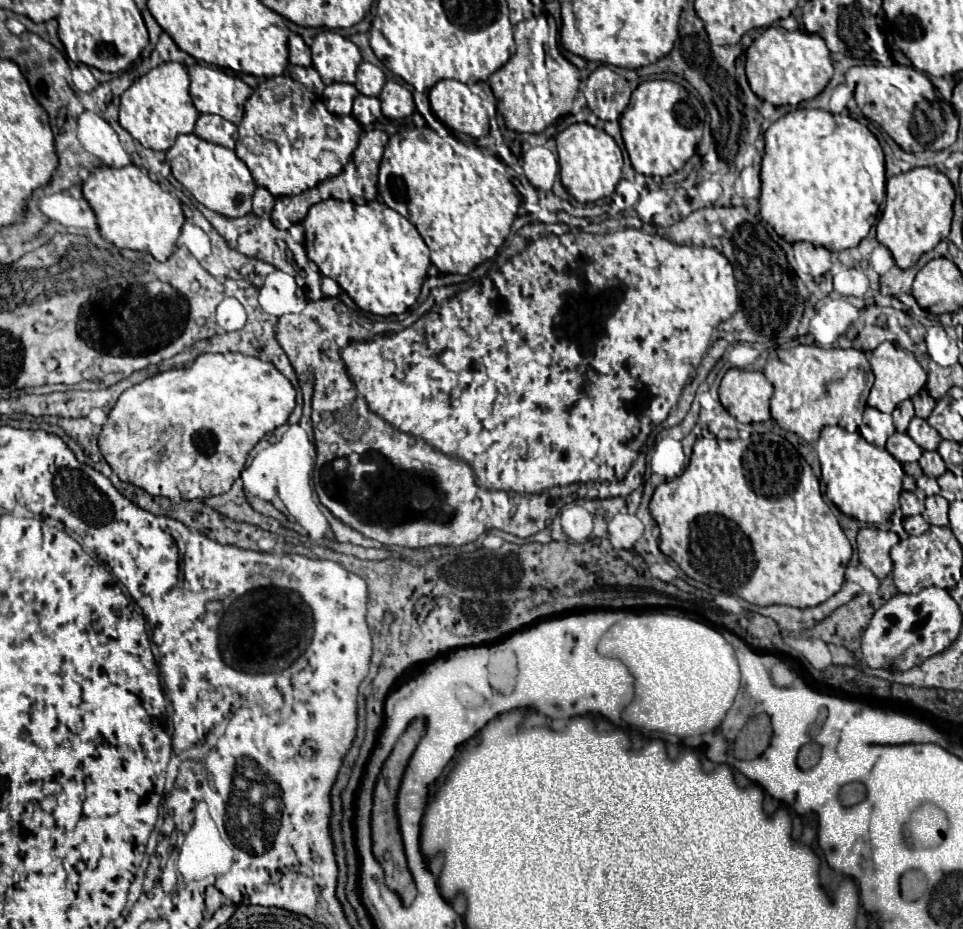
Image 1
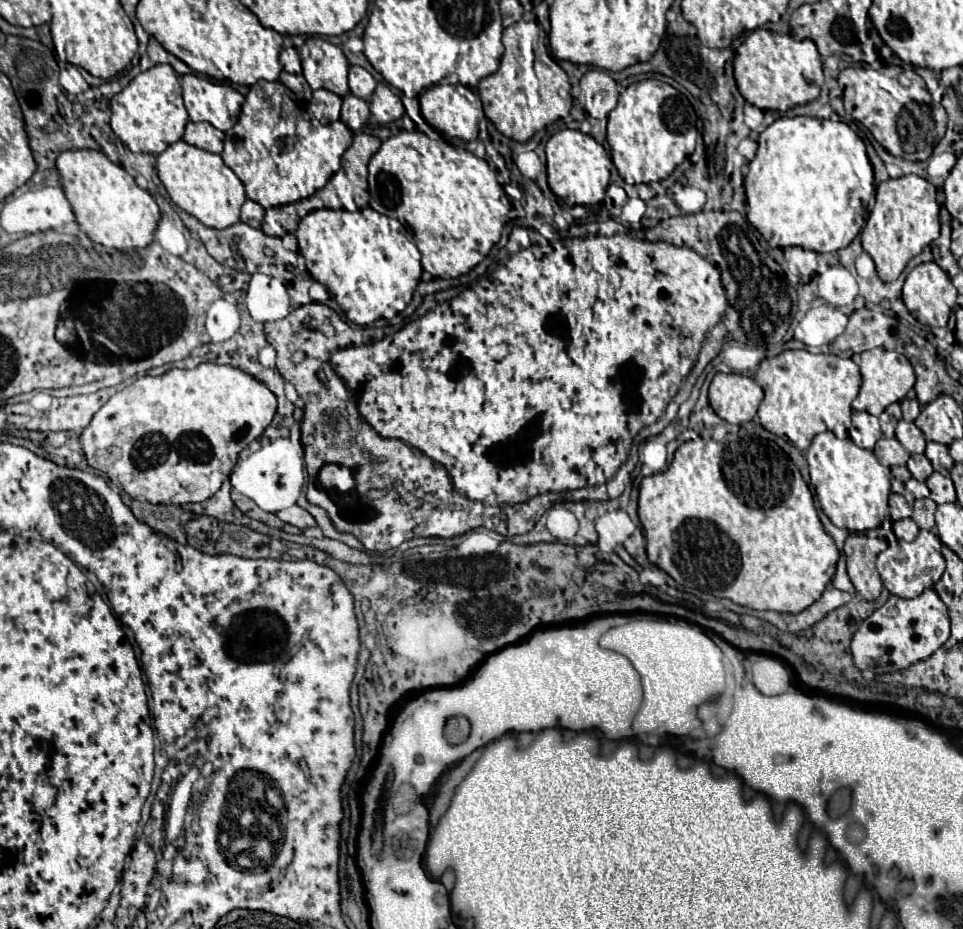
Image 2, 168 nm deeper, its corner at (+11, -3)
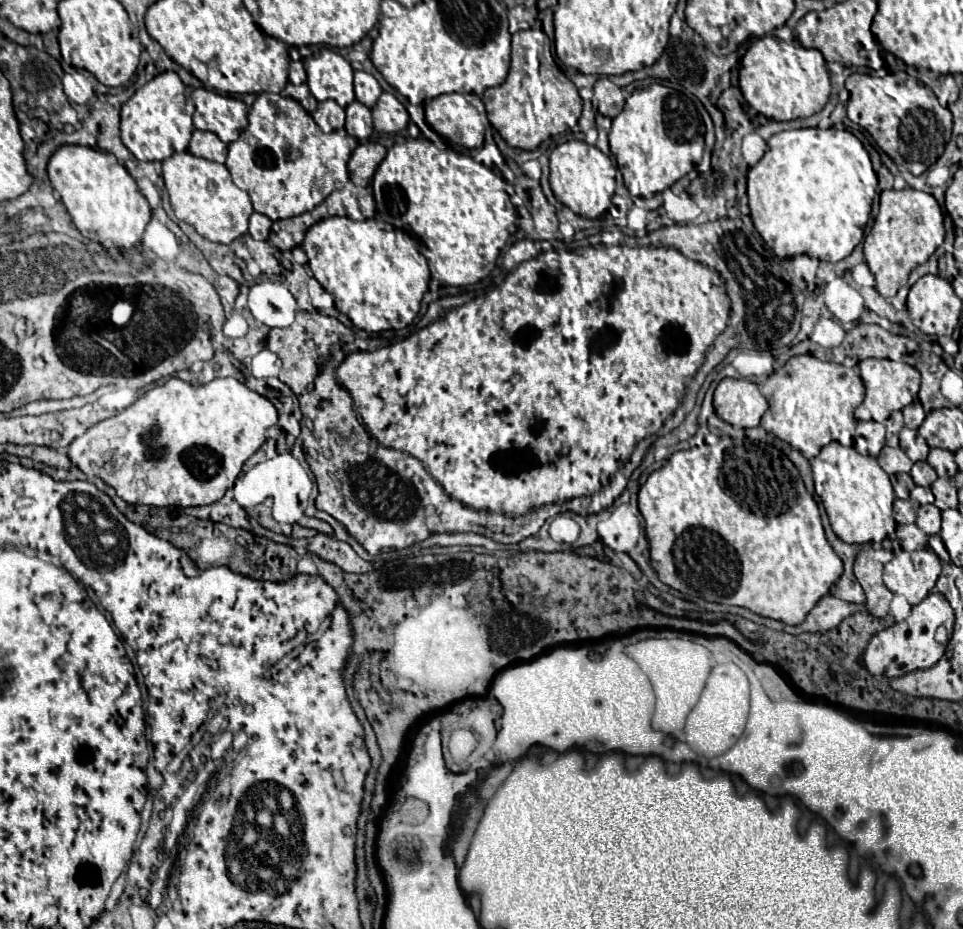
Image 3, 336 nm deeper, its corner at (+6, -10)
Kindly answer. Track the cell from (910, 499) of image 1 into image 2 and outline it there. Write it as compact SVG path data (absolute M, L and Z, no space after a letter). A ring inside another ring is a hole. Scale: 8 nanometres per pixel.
M891 493L891 497L889 497L889 512L893 521L899 521L899 519L905 519L912 515L913 509L911 505L907 505L903 495Z

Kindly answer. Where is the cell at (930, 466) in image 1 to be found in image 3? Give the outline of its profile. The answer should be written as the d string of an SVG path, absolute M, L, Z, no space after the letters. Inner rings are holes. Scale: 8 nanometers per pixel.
M916 462L916 464L912 466L912 470L910 470L910 476L912 476L914 482L916 482L918 486L922 486L922 488L930 488L930 484L938 478L936 472L934 472L934 468L932 468L928 462Z

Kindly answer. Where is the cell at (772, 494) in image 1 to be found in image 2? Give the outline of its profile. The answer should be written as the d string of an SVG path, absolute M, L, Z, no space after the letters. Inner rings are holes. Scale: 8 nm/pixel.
M727 435L723 441L685 441L665 473L645 477L639 487L639 521L645 529L647 557L679 585L727 597L749 609L801 613L813 605L835 575L839 551L821 527L813 495L799 469L773 441Z

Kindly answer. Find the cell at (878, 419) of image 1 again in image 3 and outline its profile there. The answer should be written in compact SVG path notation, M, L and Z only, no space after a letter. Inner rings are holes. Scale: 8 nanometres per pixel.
M874 420L858 421L854 434L856 450L862 455L878 456L886 444L884 434L886 428L881 423Z

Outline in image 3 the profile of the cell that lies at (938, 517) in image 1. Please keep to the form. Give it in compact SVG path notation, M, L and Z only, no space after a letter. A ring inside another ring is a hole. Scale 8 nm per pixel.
M934 504L920 506L916 526L922 528L926 534L938 534L940 532L940 510Z

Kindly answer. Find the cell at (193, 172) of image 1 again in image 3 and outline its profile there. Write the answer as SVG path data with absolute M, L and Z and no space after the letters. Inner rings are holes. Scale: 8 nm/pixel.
M190 152L172 154L164 160L162 178L176 218L194 226L202 238L218 244L230 244L248 232L248 218L252 214L250 196L232 182L224 164L192 156Z

